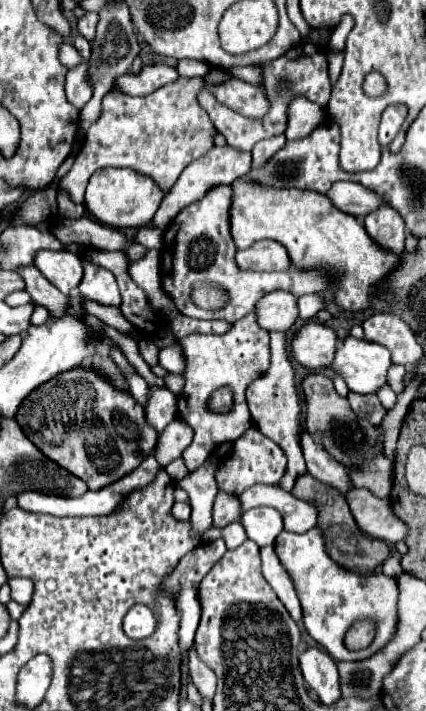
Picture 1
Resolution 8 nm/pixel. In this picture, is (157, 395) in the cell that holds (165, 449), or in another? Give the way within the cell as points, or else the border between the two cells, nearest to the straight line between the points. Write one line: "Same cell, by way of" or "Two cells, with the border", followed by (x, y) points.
Two cells, with the border (159, 433), (162, 430), (164, 430), (164, 428), (166, 428), (166, 426), (168, 426), (168, 424), (172, 422), (172, 420), (175, 420), (177, 417)

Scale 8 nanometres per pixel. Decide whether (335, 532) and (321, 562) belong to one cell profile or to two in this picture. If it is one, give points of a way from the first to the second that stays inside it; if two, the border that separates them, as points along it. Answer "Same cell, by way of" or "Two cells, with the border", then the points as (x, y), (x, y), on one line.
Two cells, with the border (318, 525), (324, 531), (328, 554), (342, 568), (347, 568), (355, 573), (361, 573), (361, 575), (376, 573)

